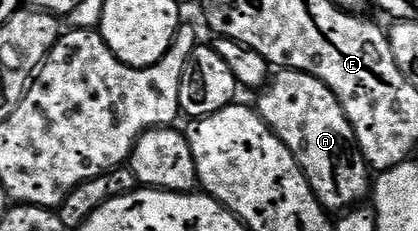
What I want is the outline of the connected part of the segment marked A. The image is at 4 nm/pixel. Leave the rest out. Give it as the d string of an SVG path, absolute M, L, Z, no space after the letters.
M281 69L272 76L271 81L265 84L258 95L261 96L258 97L257 103L255 102L257 114L281 138L283 145L287 145L287 149L297 159L297 164L301 166L301 171L307 177L315 197L326 212L341 213L346 209L356 208L360 204L357 202L364 195L366 198L370 194L371 168L359 149L355 129L351 129L351 121L345 116L345 110L341 108L335 93L331 93L331 89L313 75Z

